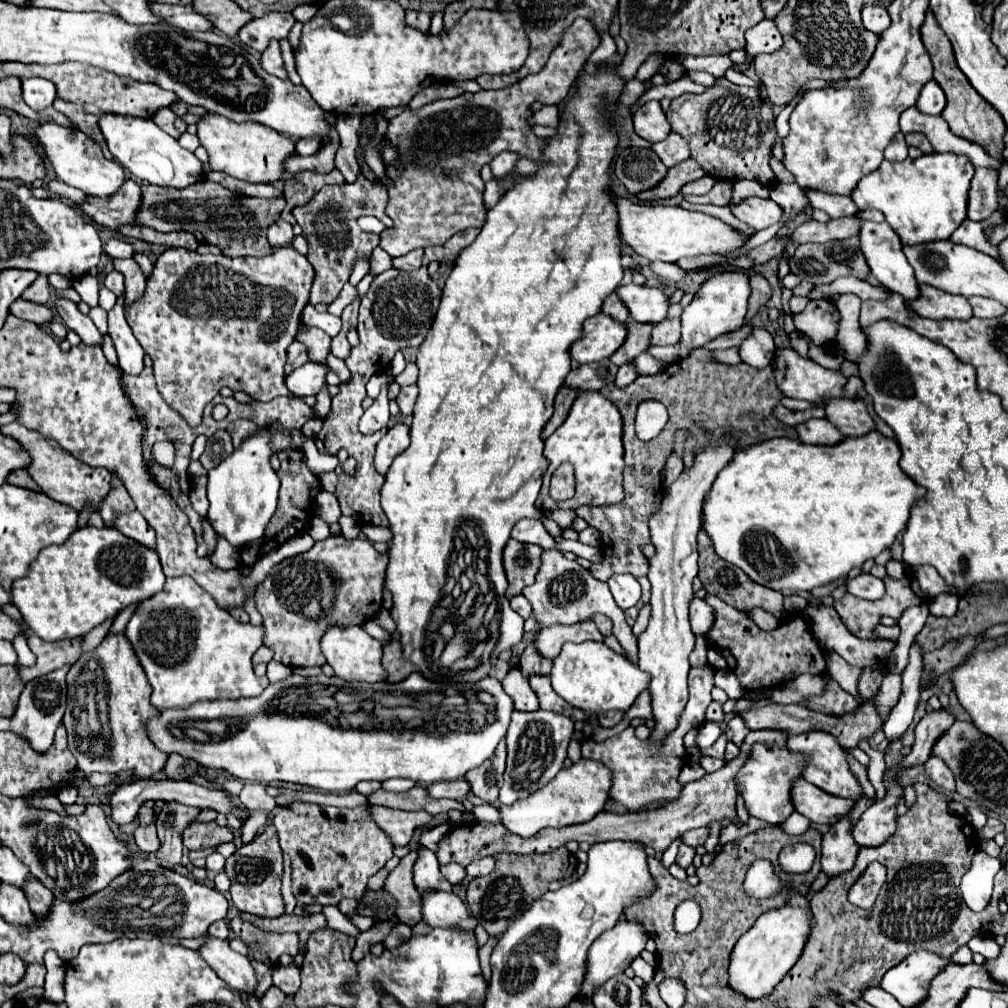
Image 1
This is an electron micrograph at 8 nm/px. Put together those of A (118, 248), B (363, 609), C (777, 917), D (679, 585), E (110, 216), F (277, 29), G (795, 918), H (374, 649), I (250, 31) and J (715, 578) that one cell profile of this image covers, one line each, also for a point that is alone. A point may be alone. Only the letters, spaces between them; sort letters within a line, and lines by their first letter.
A
B
C G
D
E
F I
H
J

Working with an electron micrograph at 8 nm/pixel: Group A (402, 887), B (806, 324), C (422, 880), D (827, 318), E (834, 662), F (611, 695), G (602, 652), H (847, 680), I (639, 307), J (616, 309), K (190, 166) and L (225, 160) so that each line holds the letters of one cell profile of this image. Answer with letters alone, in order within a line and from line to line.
A
B D
C
E H
F G
I
J
K
L

